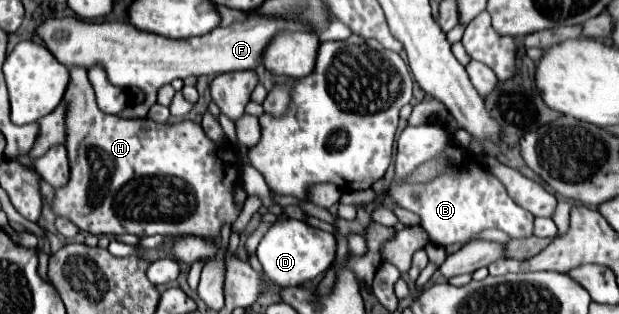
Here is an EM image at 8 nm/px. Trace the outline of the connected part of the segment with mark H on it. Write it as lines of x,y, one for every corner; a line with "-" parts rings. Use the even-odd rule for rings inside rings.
72,67
70,69
70,83
68,89
64,93
64,103
66,103
66,151
68,151
68,161
70,161
70,179
64,187
58,187
54,191
54,199
50,203
50,209
54,215
64,217
68,221
72,221
80,231
88,231
94,235
118,235
118,233
132,233
136,237
144,237
144,235
204,235
204,237
216,237
220,233
220,225
222,223
234,223
240,207
234,205
232,199
232,189
240,177
240,159
238,153
234,149
222,149
216,143
212,143
200,125
192,123
192,121
182,121
182,123
156,123
152,119
122,119
116,115
106,115
98,109
96,105
96,95
94,89
88,81
86,69
84,67

